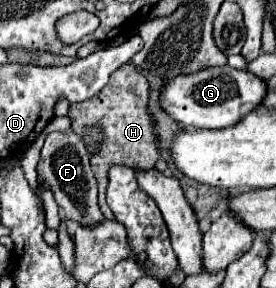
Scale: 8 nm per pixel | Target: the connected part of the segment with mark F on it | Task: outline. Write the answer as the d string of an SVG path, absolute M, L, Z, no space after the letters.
M49 133L45 139L45 145L41 149L41 161L37 163L37 173L45 179L45 183L51 187L57 205L61 213L77 223L99 223L103 219L99 207L97 207L97 181L93 177L89 155L85 151L83 141L73 133Z

